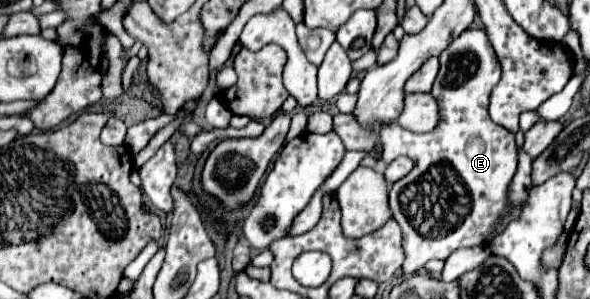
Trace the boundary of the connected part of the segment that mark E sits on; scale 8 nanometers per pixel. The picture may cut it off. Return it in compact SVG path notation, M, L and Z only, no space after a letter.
M464 29L440 55L440 73L432 87L432 97L440 109L440 123L430 133L410 133L398 123L384 125L380 131L383 145L383 167L393 158L410 157L414 169L390 189L390 209L392 217L402 229L404 247L404 275L412 275L418 267L426 265L430 259L448 259L460 247L488 245L498 233L502 233L508 223L516 221L524 205L510 201L510 183L516 173L516 143L514 133L496 125L488 115L488 99L494 85L500 81L500 63L492 51L492 43L484 29Z

